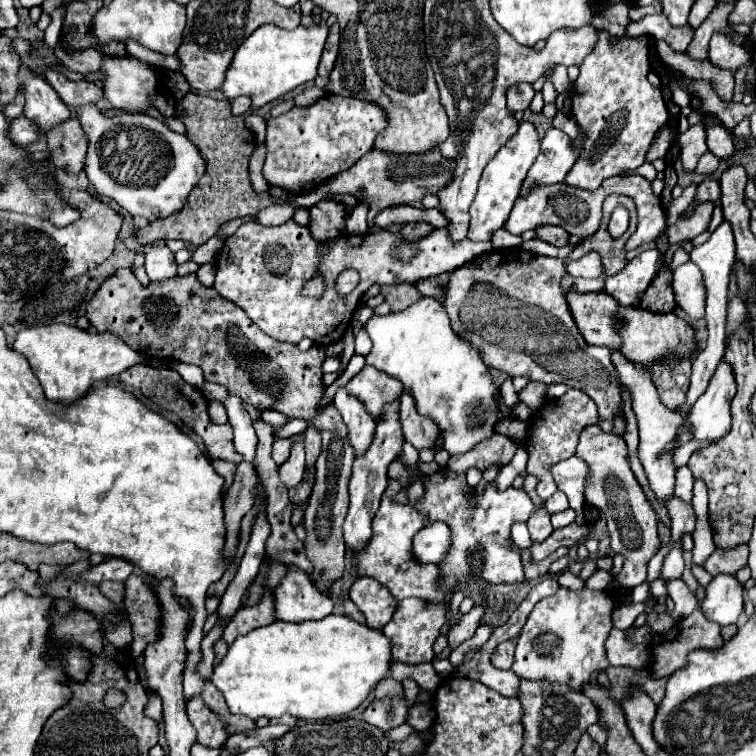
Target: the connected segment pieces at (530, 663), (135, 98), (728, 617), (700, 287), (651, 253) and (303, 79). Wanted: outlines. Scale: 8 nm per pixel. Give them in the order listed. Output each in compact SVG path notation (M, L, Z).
M558 588L556 594L540 600L528 616L516 644L512 670L520 678L564 682L582 690L596 670L608 668L604 642L612 630L610 614L616 606L618 598L606 590Z
M134 56L106 58L102 72L106 74L104 96L118 110L138 114L150 106L148 94L158 92L154 68Z
M720 574L708 584L706 598L702 602L702 614L708 620L718 622L720 626L736 624L742 608L742 584L736 580L736 576Z
M690 260L674 270L674 300L680 310L684 310L692 320L704 318L706 290L700 268Z
M656 249L640 252L634 260L630 260L626 264L624 270L620 270L614 276L604 278L606 292L610 296L614 296L622 306L636 304L638 296L644 294L644 290L648 288L648 284L652 282L654 274L656 274L658 258L660 258L660 254Z
M274 24L260 26L236 50L226 70L226 78L220 92L228 100L234 100L238 96L248 96L252 100L252 110L256 110L280 98L282 94L294 90L296 86L312 82L318 74L318 64L326 38L328 38L326 26L312 26L312 28L298 26L294 30L284 30Z

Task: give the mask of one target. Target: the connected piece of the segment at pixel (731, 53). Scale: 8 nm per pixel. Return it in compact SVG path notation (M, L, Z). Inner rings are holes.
M714 32L712 40L710 40L710 54L708 54L710 62L736 72L742 66L750 66L752 58L750 54L732 40L732 36L722 34L722 32Z

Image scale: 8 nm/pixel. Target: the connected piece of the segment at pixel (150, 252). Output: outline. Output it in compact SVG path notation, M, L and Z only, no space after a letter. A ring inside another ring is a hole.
M156 244L146 250L146 272L152 282L174 278L176 266L174 252L170 252L164 244Z

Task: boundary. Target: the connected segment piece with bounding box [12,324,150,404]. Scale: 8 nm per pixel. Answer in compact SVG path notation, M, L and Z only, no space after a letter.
M48 324L20 330L12 348L26 356L32 372L44 388L46 398L64 404L82 398L96 380L106 380L116 372L128 370L128 366L150 364L150 358L144 358L140 352L128 348L112 334L86 332L68 324Z

